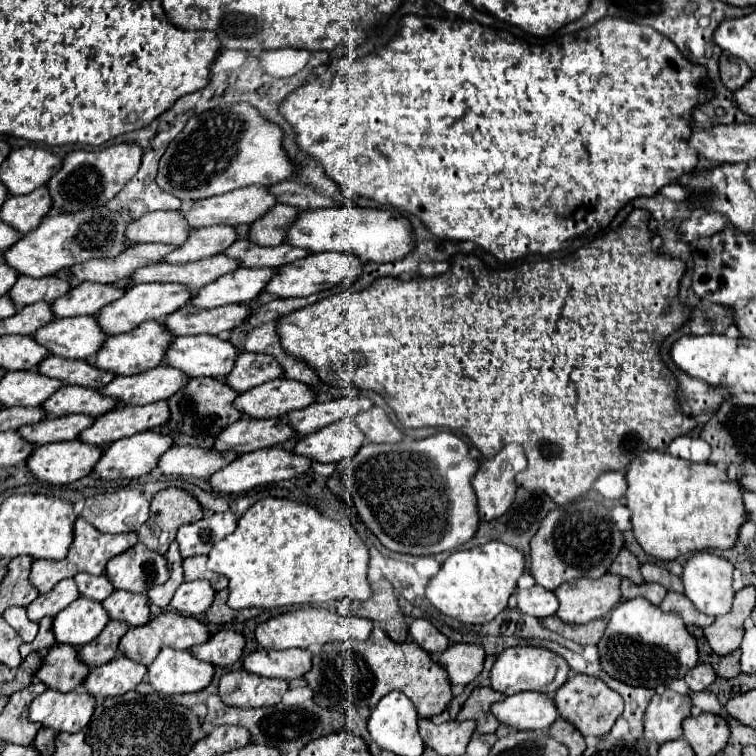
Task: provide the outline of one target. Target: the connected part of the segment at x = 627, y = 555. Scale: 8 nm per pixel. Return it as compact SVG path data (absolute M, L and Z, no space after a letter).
M623 549L623 551L615 557L615 561L611 563L609 573L615 573L615 575L619 575L619 577L629 577L633 583L643 585L645 581L643 581L643 577L641 577L639 567L641 567L641 565L639 565L637 557L635 557L629 549Z

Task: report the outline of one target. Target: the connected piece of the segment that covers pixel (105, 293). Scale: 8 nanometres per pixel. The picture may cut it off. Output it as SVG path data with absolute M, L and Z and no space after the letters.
M85 281L79 287L71 289L67 295L59 297L53 303L53 311L55 311L55 317L97 315L105 305L117 301L123 295L125 295L125 289L121 287Z

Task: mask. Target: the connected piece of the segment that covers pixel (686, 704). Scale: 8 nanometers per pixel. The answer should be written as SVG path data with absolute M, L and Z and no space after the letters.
M665 689L663 693L655 695L645 711L645 739L647 741L657 741L659 745L665 743L665 741L673 741L673 739L679 739L683 735L683 729L681 729L681 723L685 717L691 715L691 697L689 695L679 695L671 689Z

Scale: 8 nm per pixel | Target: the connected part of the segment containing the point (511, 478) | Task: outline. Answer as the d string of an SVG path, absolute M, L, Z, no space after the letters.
M509 443L493 459L485 459L481 463L477 475L473 477L473 489L477 493L477 505L479 505L481 521L493 521L493 519L501 517L511 507L511 503L515 499L515 491L517 491L515 475L521 473L523 467L527 467L527 457L525 457L525 451L519 443Z

